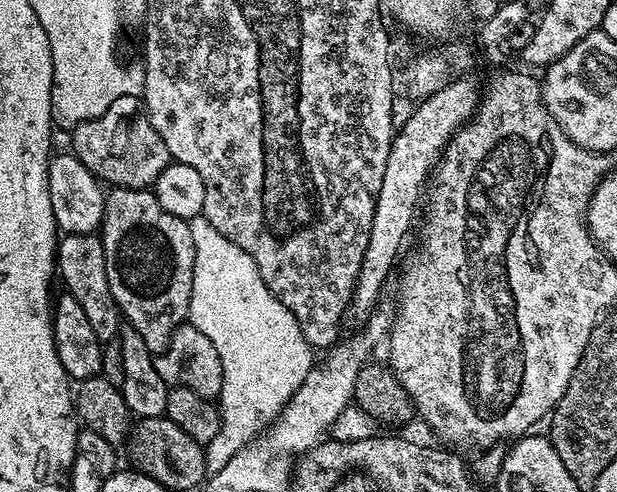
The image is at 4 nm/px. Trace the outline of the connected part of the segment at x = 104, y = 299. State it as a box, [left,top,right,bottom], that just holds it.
[55,232,123,342]

